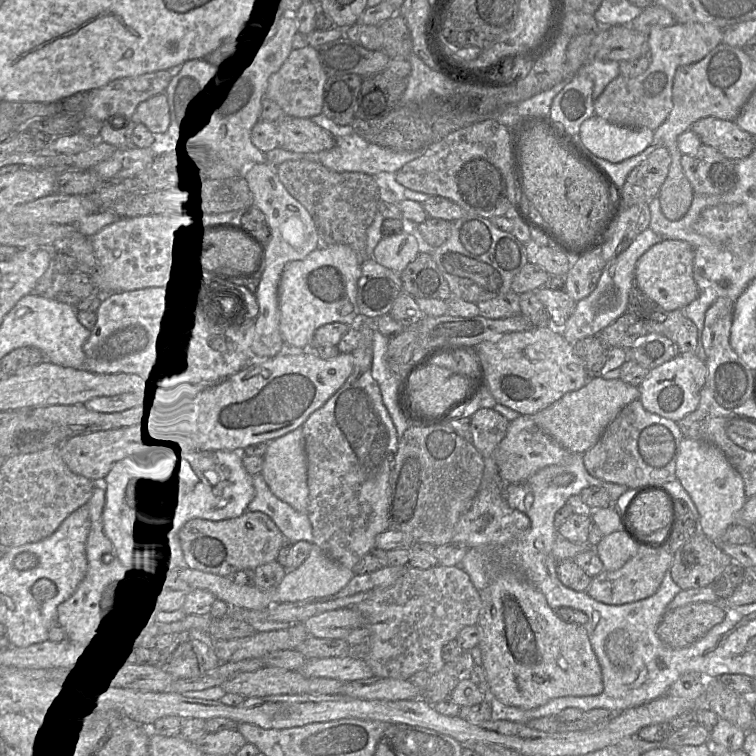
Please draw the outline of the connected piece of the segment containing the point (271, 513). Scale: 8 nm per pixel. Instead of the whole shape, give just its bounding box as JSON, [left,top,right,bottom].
[245,473,313,544]

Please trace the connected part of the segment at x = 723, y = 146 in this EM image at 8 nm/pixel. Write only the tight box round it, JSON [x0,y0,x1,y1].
[690,117,754,160]

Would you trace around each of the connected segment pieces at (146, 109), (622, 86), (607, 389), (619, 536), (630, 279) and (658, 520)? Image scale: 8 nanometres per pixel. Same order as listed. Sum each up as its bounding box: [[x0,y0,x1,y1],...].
[[133,93,169,136],[594,23,722,131],[532,374,639,454],[594,530,638,571],[560,227,661,345],[629,490,671,540]]

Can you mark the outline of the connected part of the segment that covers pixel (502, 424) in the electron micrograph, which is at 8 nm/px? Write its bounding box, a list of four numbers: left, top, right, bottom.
[470,408,509,457]

